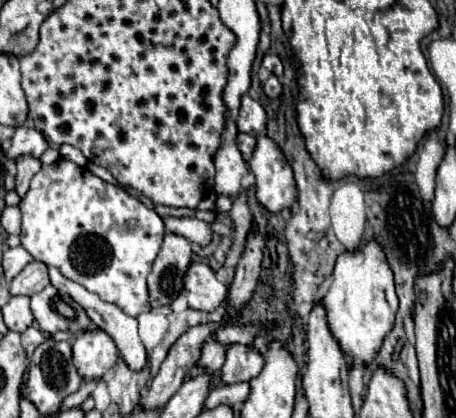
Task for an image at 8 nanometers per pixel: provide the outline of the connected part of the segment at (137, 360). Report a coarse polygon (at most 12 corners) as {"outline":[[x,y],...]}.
{"outline":[[49,266],[51,284],[69,292],[97,328],[109,332],[131,370],[147,366],[137,320]]}

